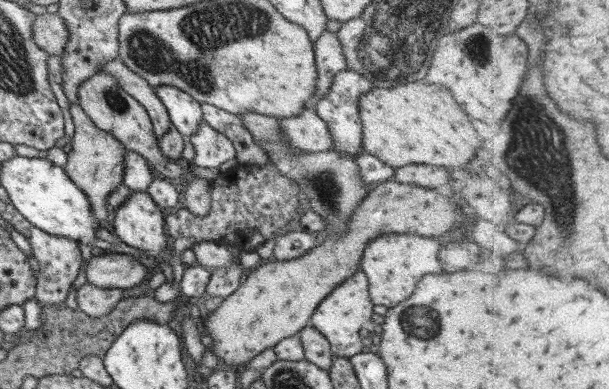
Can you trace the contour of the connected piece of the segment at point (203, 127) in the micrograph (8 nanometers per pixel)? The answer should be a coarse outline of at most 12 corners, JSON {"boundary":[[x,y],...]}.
{"boundary":[[199,122],[186,139],[195,151],[191,164],[218,168],[235,158],[232,143]]}

